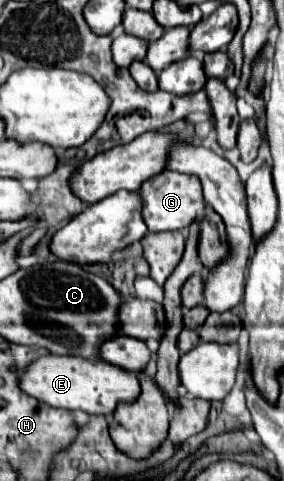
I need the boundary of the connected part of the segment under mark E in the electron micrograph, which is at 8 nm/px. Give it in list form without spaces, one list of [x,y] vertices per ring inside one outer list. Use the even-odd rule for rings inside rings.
[[[45,355],[33,361],[21,373],[21,389],[51,407],[85,411],[89,415],[113,415],[119,403],[133,403],[141,395],[141,385],[135,373],[129,373],[107,361],[89,361],[73,355]]]

